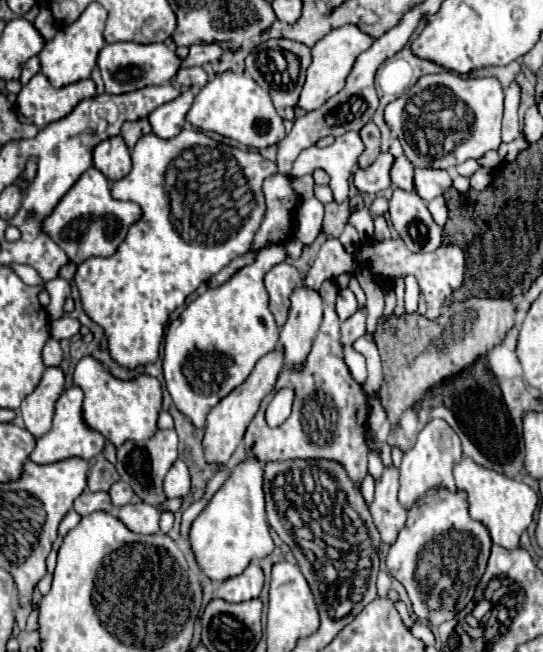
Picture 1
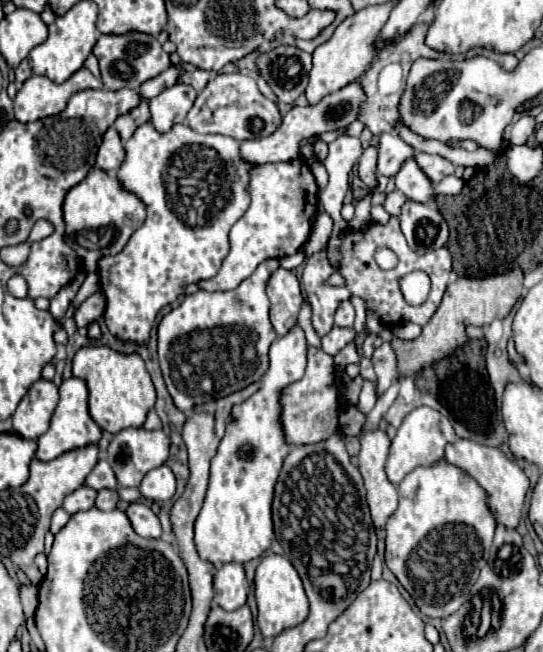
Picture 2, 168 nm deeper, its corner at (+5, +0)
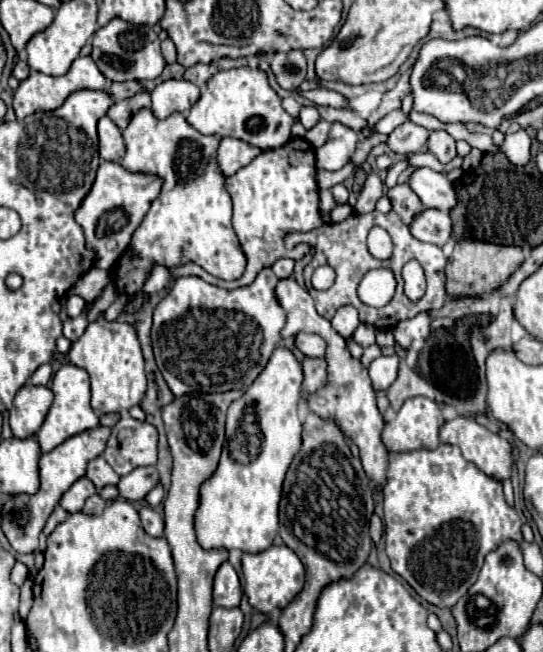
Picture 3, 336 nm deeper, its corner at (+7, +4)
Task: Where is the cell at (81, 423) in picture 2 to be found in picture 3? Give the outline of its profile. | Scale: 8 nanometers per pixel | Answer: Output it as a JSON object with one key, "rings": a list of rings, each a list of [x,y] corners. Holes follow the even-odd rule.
{"rings":[[[71,363],[61,365],[61,369],[53,377],[51,391],[53,391],[55,399],[53,399],[53,405],[51,405],[47,417],[45,417],[45,423],[41,425],[41,429],[37,433],[37,441],[39,441],[43,453],[55,449],[67,437],[73,437],[73,435],[87,431],[87,429],[95,429],[99,425],[99,417],[89,405],[91,393],[89,393],[89,375],[87,375],[85,369],[75,367]]]}

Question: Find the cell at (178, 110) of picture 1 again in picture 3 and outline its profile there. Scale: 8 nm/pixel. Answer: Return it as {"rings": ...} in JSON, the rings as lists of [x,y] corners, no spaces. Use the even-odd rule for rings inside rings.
{"rings":[[[169,79],[159,83],[151,91],[151,97],[153,97],[151,111],[155,113],[157,119],[165,119],[175,111],[179,113],[189,111],[189,107],[199,99],[199,87],[185,79]]]}

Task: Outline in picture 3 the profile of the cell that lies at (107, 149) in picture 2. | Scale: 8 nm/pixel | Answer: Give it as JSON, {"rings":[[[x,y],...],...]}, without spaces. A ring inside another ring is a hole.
{"rings":[[[105,115],[97,123],[99,131],[99,155],[105,161],[121,161],[125,155],[125,143],[119,127]]]}

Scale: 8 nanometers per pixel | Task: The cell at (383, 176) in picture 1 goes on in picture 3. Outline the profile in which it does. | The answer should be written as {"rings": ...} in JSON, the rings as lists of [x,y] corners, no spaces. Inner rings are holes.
{"rings":[[[405,121],[403,125],[399,125],[387,139],[387,145],[395,151],[395,153],[419,153],[425,143],[429,139],[429,131],[413,121]]]}

